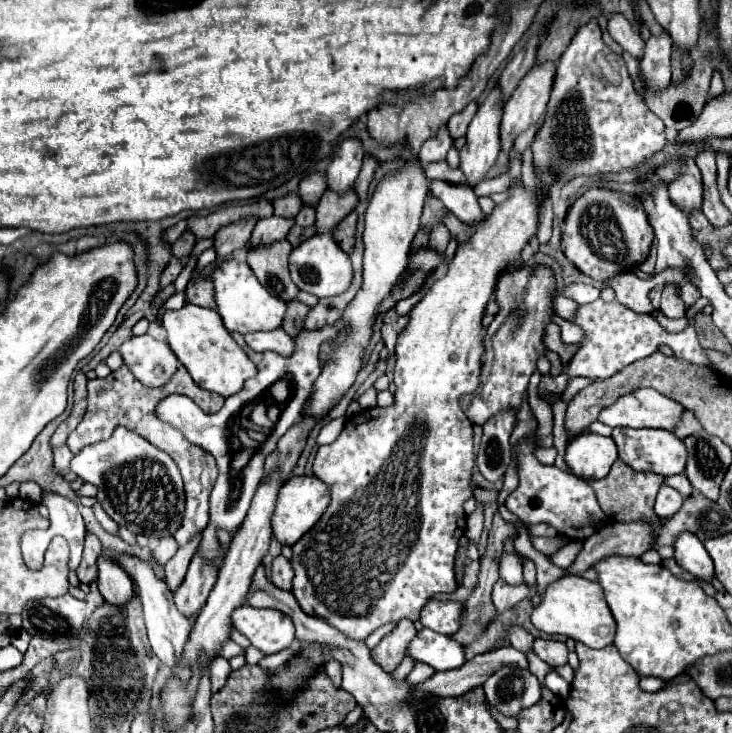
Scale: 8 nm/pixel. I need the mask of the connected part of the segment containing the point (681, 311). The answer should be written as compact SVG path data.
M666 284L662 290L662 304L660 304L660 312L666 318L682 318L686 314L686 304L680 300L678 296L678 286L674 284Z

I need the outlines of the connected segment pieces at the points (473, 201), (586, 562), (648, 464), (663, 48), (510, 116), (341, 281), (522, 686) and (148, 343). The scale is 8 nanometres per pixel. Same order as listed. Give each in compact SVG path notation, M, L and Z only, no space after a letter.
M434 180L430 184L430 192L442 200L442 204L464 224L478 224L484 218L484 212L478 206L478 198L470 186L454 186L450 182Z
M610 522L604 530L598 530L584 542L582 552L576 562L568 568L570 574L582 574L592 568L598 560L622 554L622 556L642 556L652 550L656 540L656 528L650 522Z
M614 428L612 438L618 446L618 458L632 466L634 470L654 472L660 476L674 476L682 474L686 466L686 450L684 442L670 430L656 430L656 428Z
M666 30L658 36L652 36L646 42L640 70L644 72L646 88L652 92L666 88L670 82L670 48L672 48L672 38Z
M554 62L534 64L520 80L518 88L504 104L502 118L502 150L508 152L514 140L532 124L536 124L548 106L548 94L552 92L552 78L556 74Z
M324 232L324 234L316 234L312 238L306 238L300 246L296 246L290 254L288 260L290 266L290 276L292 282L304 290L310 292L318 298L326 298L326 296L338 296L342 292L348 290L350 282L352 282L352 264L346 252L340 250L340 246L336 246L336 240L332 238L332 234Z
M506 666L492 674L484 692L488 702L506 716L518 716L520 710L540 700L540 682L530 670Z
M132 336L120 346L124 364L144 386L164 386L178 368L178 358L166 342L152 336Z

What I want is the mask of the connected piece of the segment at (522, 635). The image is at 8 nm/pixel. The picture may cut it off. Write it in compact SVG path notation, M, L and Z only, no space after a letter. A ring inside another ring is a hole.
M510 626L510 630L508 630L508 640L510 640L510 644L512 644L516 650L520 650L520 652L528 652L528 650L532 648L532 642L534 642L532 634L530 634L528 630L524 630L522 626Z

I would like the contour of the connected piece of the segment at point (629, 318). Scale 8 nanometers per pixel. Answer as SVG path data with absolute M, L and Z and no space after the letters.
M598 298L598 300L590 302L590 304L578 306L576 316L570 322L582 328L584 338L578 342L576 354L570 358L568 364L562 366L562 370L560 370L560 374L556 378L552 378L550 374L542 376L540 386L538 386L538 396L542 400L546 400L548 404L552 404L554 400L562 400L562 394L564 394L570 378L582 376L582 378L590 378L594 382L596 380L606 380L612 374L618 374L628 364L654 354L664 344L670 346L678 358L684 358L684 360L688 360L688 362L692 362L696 366L714 368L708 362L708 358L706 358L706 354L704 354L704 350L702 350L702 346L698 342L698 334L696 334L692 324L688 324L682 332L668 332L666 328L662 328L658 324L658 320L654 316L638 314L638 312L622 306L618 300L604 302L602 298Z

